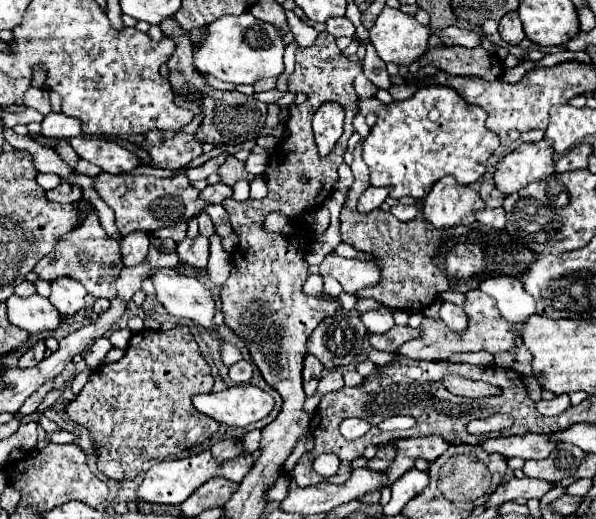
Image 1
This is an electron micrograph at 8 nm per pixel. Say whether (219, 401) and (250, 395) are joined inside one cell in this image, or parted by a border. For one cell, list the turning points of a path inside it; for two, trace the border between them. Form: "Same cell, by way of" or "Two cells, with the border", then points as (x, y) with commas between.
Same cell, by way of (234, 399)

